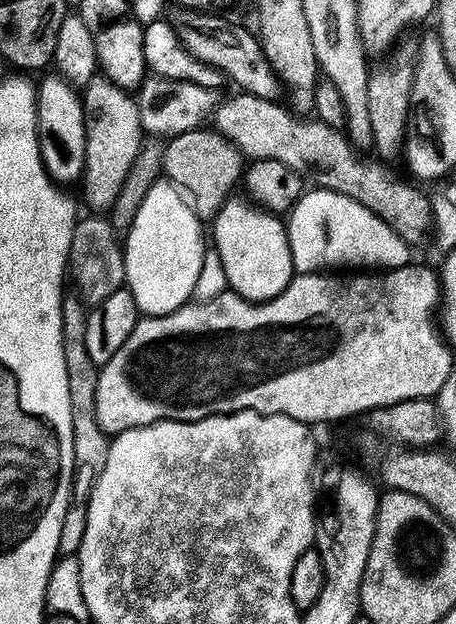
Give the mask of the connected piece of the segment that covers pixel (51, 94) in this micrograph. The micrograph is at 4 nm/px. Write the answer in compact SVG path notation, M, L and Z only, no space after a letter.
M57 75L46 77L36 85L36 123L40 159L50 180L62 187L70 187L82 176L86 165L86 132L84 111L79 90Z

